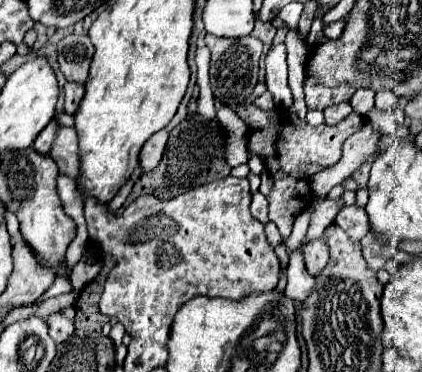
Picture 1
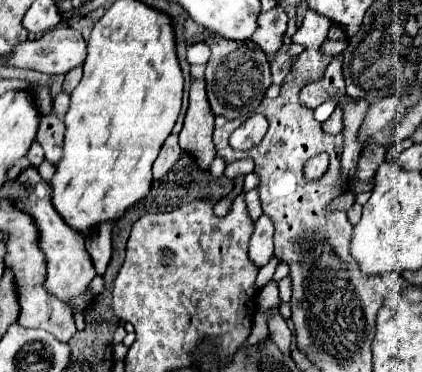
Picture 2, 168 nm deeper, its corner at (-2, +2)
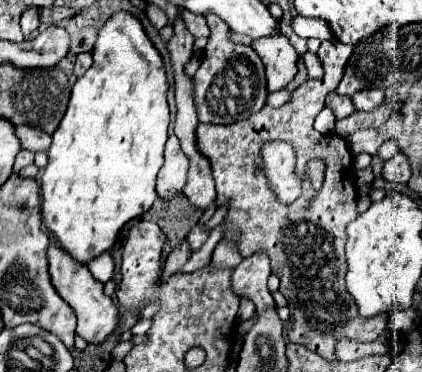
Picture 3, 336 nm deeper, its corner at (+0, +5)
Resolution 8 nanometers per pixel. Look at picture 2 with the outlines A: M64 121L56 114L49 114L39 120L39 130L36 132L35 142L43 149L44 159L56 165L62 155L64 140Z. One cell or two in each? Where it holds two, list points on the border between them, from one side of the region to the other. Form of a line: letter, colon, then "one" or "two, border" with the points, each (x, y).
A: one

